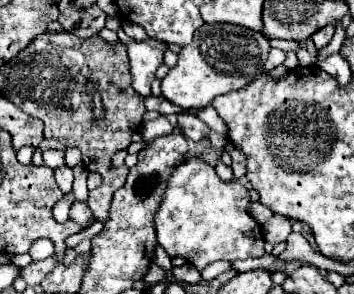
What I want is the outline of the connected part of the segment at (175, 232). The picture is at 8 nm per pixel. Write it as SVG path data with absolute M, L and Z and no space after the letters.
M188 158L168 180L164 202L156 214L158 244L170 258L186 258L198 272L216 260L264 256L264 234L248 208L250 194L238 180L224 182L208 162Z

